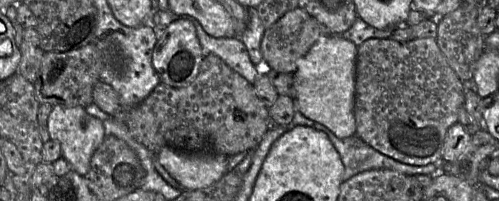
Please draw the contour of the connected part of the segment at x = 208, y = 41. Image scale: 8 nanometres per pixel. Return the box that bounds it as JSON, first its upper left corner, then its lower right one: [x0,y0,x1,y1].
[191,19,257,85]

